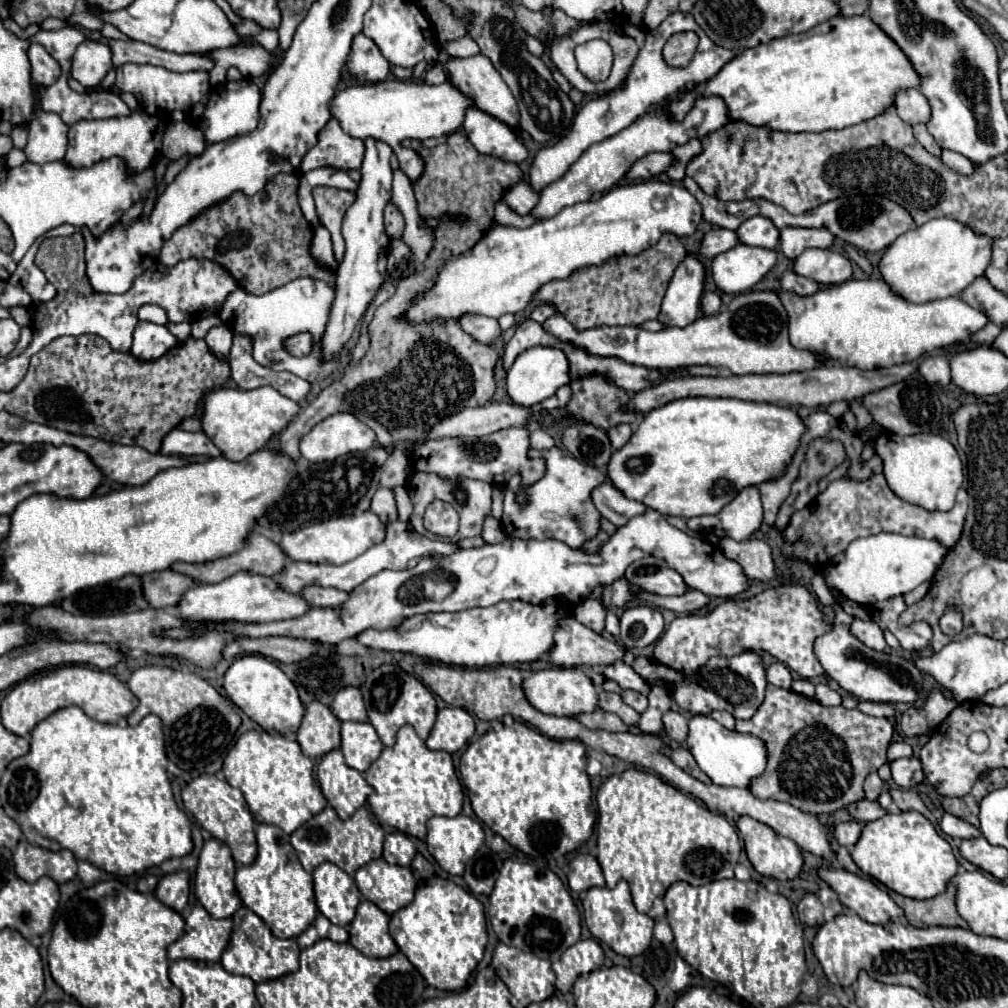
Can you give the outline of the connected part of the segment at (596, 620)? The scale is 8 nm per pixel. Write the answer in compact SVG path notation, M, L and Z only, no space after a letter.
M586 599L586 601L582 601L582 603L576 607L574 617L576 617L582 625L590 627L594 633L600 633L600 635L604 633L606 609L604 609L604 605L602 605L600 599Z

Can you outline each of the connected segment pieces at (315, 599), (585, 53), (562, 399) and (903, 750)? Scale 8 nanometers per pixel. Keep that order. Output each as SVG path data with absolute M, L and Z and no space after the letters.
M306 587L306 591L302 591L302 597L308 601L310 607L336 609L344 605L344 601L348 599L348 593L332 587Z
M590 41L582 47L576 47L576 63L584 77L592 81L604 81L612 69L610 45L602 41Z
M564 385L564 387L560 387L560 389L556 391L556 395L554 395L554 405L552 405L550 409L566 407L568 401L570 401L570 385Z
M898 741L898 743L892 743L888 747L888 761L894 761L894 759L900 759L900 757L910 757L912 755L912 747L904 741Z

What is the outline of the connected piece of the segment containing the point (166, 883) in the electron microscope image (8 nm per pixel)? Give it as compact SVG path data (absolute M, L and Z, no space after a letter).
M176 871L170 875L164 875L156 887L154 893L164 905L168 905L174 911L182 911L188 903L190 895L190 875L188 871Z

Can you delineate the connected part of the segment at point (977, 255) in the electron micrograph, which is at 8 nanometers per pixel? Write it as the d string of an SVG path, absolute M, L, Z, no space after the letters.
M930 219L928 223L900 235L882 255L878 269L884 283L910 303L926 303L960 295L976 277L982 277L990 265L992 239L974 235L970 227L954 219Z

